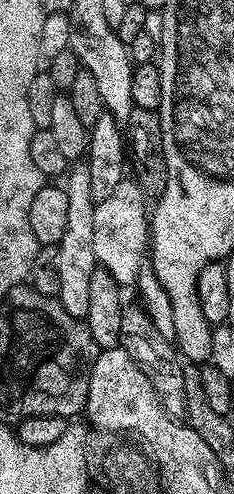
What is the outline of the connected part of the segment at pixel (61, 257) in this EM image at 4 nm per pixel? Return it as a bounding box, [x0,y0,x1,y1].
[56,164,96,319]

